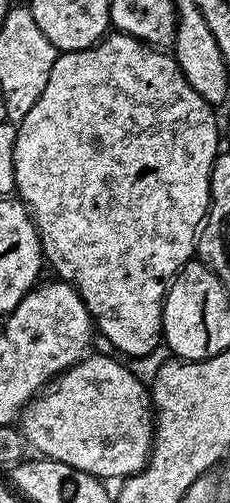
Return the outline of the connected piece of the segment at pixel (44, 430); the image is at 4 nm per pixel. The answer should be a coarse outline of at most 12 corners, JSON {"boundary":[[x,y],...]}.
{"boundary":[[89,353],[18,419],[37,455],[101,480],[139,474],[152,396]]}

